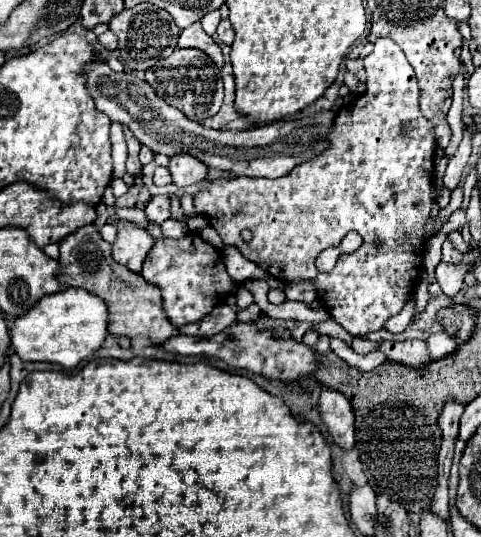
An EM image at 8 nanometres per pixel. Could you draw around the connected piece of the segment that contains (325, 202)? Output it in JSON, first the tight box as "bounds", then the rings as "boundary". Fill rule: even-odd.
{"bounds":[194,38,436,336],"boundary":[[[382,38],[382,40],[376,40],[374,42],[374,50],[370,56],[364,58],[364,68],[366,68],[366,84],[368,84],[368,90],[364,94],[360,94],[354,102],[346,104],[340,108],[338,116],[336,116],[336,122],[334,126],[330,128],[330,138],[328,138],[328,146],[324,150],[324,154],[318,158],[312,158],[310,162],[302,162],[298,166],[294,166],[294,170],[290,170],[290,174],[282,176],[282,178],[276,178],[276,180],[270,180],[270,178],[232,178],[228,182],[220,182],[220,184],[210,184],[206,188],[202,188],[196,196],[194,196],[194,204],[196,204],[196,210],[206,214],[208,220],[210,220],[210,226],[220,234],[222,242],[224,244],[232,244],[236,246],[248,260],[256,262],[262,270],[266,270],[270,276],[278,278],[278,280],[314,280],[316,286],[320,288],[318,292],[318,298],[322,302],[322,306],[330,312],[330,316],[342,326],[346,328],[352,336],[366,336],[368,332],[374,332],[374,330],[382,330],[386,320],[390,320],[392,316],[400,314],[400,310],[404,308],[406,300],[410,298],[410,292],[414,290],[416,286],[416,280],[418,280],[418,272],[422,268],[422,256],[424,256],[424,232],[422,232],[422,226],[430,214],[430,202],[432,202],[432,180],[434,180],[434,148],[436,148],[436,140],[434,140],[434,132],[432,132],[432,126],[430,126],[430,120],[426,120],[420,110],[418,110],[418,98],[420,98],[420,90],[418,90],[418,80],[414,78],[414,68],[406,62],[406,56],[402,54],[400,46],[396,42],[392,42],[390,38]],[[402,122],[408,122],[410,130],[406,134],[400,134],[400,124]],[[242,230],[250,230],[252,232],[252,240],[250,242],[244,242],[240,238],[240,232]],[[348,232],[358,232],[362,236],[362,246],[352,252],[352,254],[340,254],[338,256],[338,262],[336,266],[330,270],[330,272],[318,272],[316,266],[314,266],[314,260],[318,258],[318,254],[324,250],[324,248],[330,248],[330,246],[338,246],[340,240],[348,234]]]}

